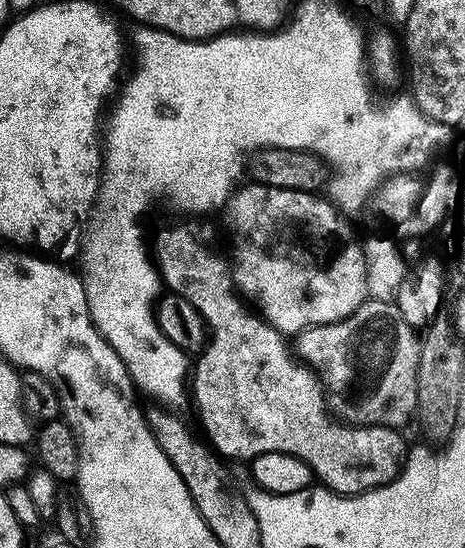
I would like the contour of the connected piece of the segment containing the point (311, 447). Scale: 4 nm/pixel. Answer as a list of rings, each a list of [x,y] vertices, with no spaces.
[[[195,221],[187,222],[191,223],[171,227],[160,237],[157,263],[166,286],[174,294],[189,300],[193,309],[197,309],[207,322],[209,342],[198,356],[199,364],[193,367],[193,395],[195,391],[195,407],[207,430],[210,446],[227,461],[250,461],[265,453],[289,453],[305,461],[316,480],[336,495],[364,495],[388,487],[403,474],[409,447],[403,444],[399,436],[402,434],[393,427],[353,427],[329,413],[327,392],[323,390],[318,375],[297,358],[285,336],[245,302],[228,256],[226,259],[215,248],[214,229],[198,227]]]

